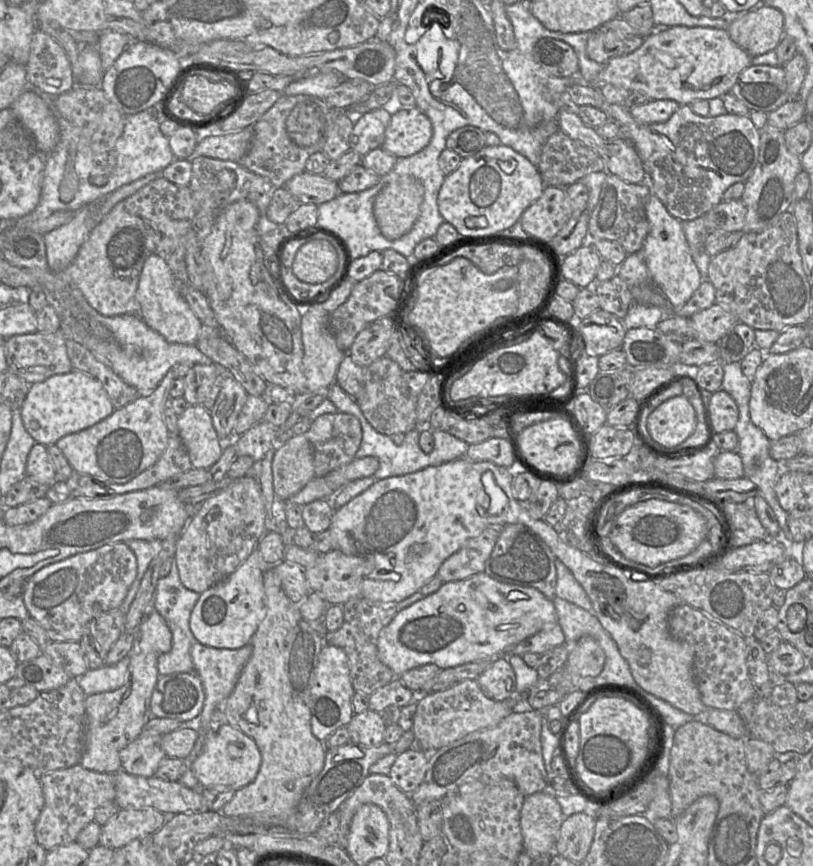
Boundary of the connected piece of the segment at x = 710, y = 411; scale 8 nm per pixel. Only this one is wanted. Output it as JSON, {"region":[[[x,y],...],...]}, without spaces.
{"region":[[[724,390],[713,392],[705,404],[710,430],[713,434],[733,430],[738,421],[739,410],[734,399]]]}

